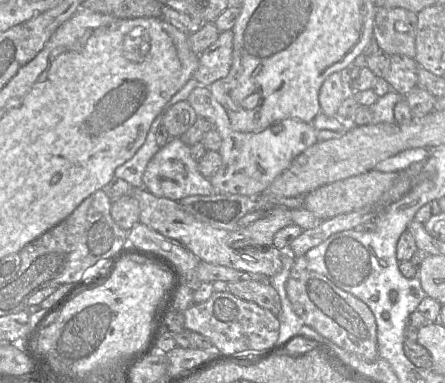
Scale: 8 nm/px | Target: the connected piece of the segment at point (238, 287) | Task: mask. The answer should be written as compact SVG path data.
M240 280L226 282L227 291L234 296L269 310L278 320L282 311L280 297L270 280Z

